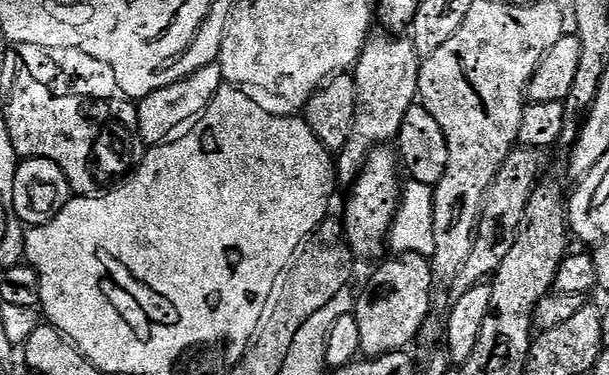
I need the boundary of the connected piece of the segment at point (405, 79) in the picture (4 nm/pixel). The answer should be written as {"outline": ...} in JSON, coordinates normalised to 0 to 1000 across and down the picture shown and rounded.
{"outline":[[[634,88],[617,93],[603,101],[601,128],[578,181],[591,304],[581,325],[581,360],[571,365],[571,387],[552,413],[552,477],[568,504],[580,501],[609,403],[652,373],[657,333],[663,333],[663,301],[670,301],[686,264],[690,152],[678,112],[672,101],[642,99]]]}

